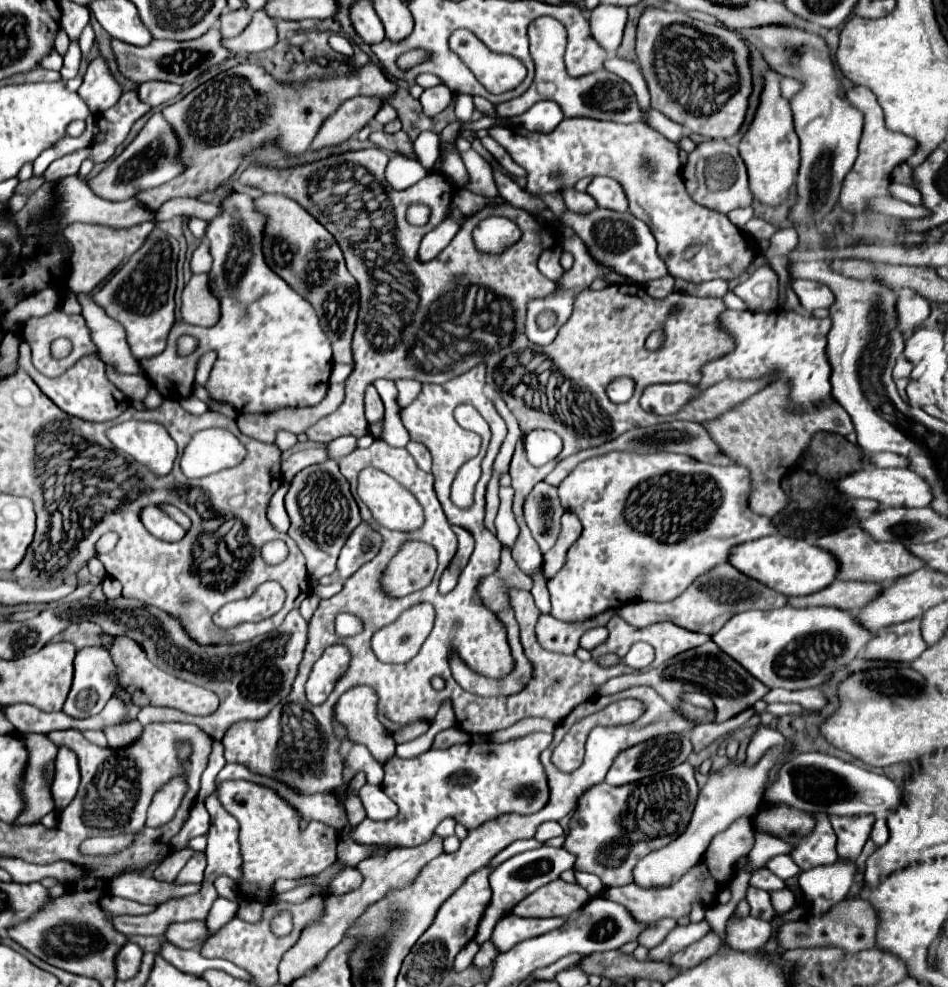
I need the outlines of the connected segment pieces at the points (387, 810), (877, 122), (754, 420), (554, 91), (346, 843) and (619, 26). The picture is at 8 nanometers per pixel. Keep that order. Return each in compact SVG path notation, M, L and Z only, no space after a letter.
M365 783L361 787L361 791L359 791L359 797L361 797L363 805L365 805L365 811L367 811L369 819L385 821L385 819L397 817L397 805L383 793L381 787Z
M851 87L845 93L845 99L863 113L863 135L859 141L859 155L857 161L853 165L853 169L849 171L849 175L845 177L843 189L841 189L841 197L839 203L845 211L849 213L863 213L863 211L871 211L869 201L875 197L891 197L889 193L889 185L891 185L891 171L907 161L915 149L917 149L917 141L909 135L903 133L895 133L889 131L885 127L885 117L883 117L883 109L877 101L877 97L873 95L871 89L867 87Z
M781 379L779 383L771 383L759 395L753 395L741 407L735 407L733 411L727 411L719 419L705 421L705 427L709 427L709 433L719 443L721 451L729 455L735 463L751 469L753 479L753 495L751 495L751 507L759 515L775 517L789 505L789 497L781 489L781 479L789 469L793 469L801 457L801 453L809 447L811 439L819 431L833 431L846 436L853 431L853 421L845 413L845 409L835 401L827 399L819 403L809 413L793 413L791 409L791 389L789 381Z
M539 17L529 25L529 41L531 41L531 57L535 61L535 79L531 87L517 99L505 101L497 105L497 113L501 117L515 117L531 109L537 101L551 99L555 101L565 117L593 117L593 119L609 119L615 123L635 123L643 121L643 113L639 111L637 99L629 83L625 83L619 75L609 73L605 69L595 71L591 75L581 77L569 77L563 65L563 53L565 53L565 27L557 23L553 17Z
M341 837L337 843L337 861L343 865L349 865L349 867L357 867L357 863L367 859L367 853L373 849L377 849L377 847L359 845L359 843L351 841L351 837Z
M599 5L591 11L591 33L605 47L607 53L615 53L621 45L623 27L627 21L627 9L617 5Z

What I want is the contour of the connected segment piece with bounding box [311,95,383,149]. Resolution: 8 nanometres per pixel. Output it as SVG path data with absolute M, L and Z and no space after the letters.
M353 97L345 101L321 127L315 141L311 143L311 149L327 147L327 145L339 145L345 139L349 139L353 133L357 133L363 125L367 125L375 113L381 109L383 99L377 97Z

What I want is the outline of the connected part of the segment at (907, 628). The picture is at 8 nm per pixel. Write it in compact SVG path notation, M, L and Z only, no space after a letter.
M921 619L905 621L901 625L889 625L877 633L873 641L865 647L863 659L867 661L897 661L911 663L925 649L925 641L919 629Z

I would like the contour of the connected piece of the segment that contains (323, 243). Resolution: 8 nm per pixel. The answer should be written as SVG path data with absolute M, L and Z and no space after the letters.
M281 193L263 195L255 201L255 205L257 209L261 209L261 213L267 215L263 241L269 267L315 307L321 319L321 327L333 345L333 359L353 365L351 339L359 315L359 287L345 267L345 259L337 241L323 225L319 225L319 221L311 213L307 213L297 201Z

